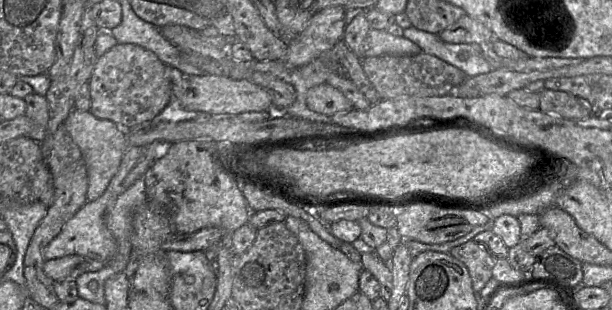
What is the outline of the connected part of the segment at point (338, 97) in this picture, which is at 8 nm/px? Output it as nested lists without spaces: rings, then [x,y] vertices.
[[[328,83],[312,87],[307,93],[307,106],[311,111],[325,115],[354,108],[346,96]]]

